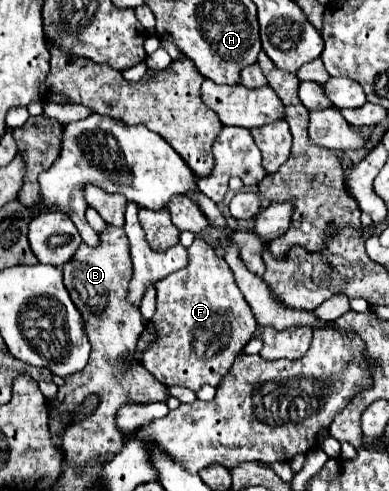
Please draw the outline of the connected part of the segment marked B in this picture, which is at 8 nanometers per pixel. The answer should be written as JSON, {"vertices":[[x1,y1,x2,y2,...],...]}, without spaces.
{"vertices":[[108,225,104,231,98,233,100,243,98,247,82,245,72,255,68,263,64,263,64,285,74,301,74,305,80,309,86,335,90,339,92,351,88,365,64,379,64,385,60,387,56,399,50,405,50,417,64,415,66,411,74,411,88,395,98,395,100,403,94,409,90,417,86,417,80,423,72,423,64,431,64,453,66,461,72,467,82,467,92,461,110,461,124,445,122,433,116,429,116,411,124,403,154,403,154,401,166,401,168,393,162,383,158,383,144,367,142,363,132,363,126,371,122,369,120,359,134,353,136,341,144,329,140,309,130,305,126,301,128,283,132,279,132,259,130,259,130,247,124,229]]}

